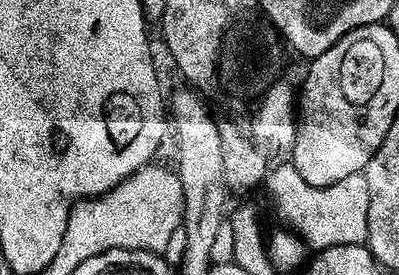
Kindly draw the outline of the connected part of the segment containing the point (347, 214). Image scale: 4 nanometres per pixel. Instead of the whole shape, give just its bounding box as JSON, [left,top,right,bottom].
[265,163,369,252]

